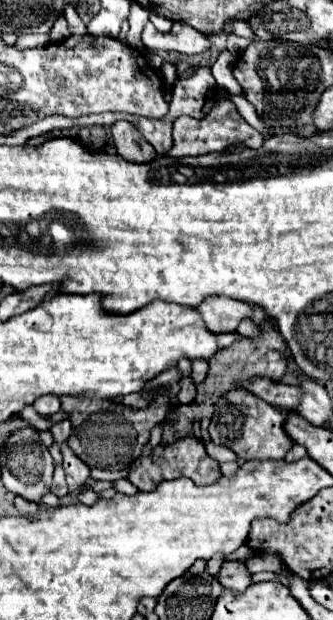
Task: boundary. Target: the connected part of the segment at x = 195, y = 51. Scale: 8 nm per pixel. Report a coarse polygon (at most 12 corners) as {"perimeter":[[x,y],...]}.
{"perimeter":[[147,23],[141,39],[149,51],[199,55],[209,37],[173,23],[161,33]]}

